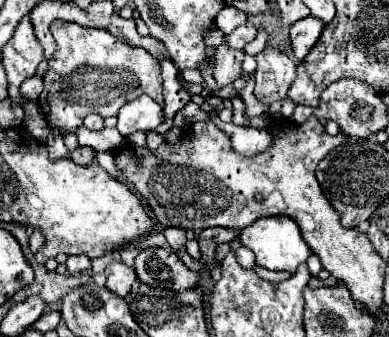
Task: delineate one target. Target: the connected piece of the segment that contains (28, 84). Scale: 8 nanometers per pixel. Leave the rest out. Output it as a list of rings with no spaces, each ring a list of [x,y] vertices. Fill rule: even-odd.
[[[39,75],[29,77],[29,79],[21,85],[21,93],[23,93],[23,97],[27,97],[27,99],[37,99],[41,91],[43,91],[43,79],[41,79]]]

